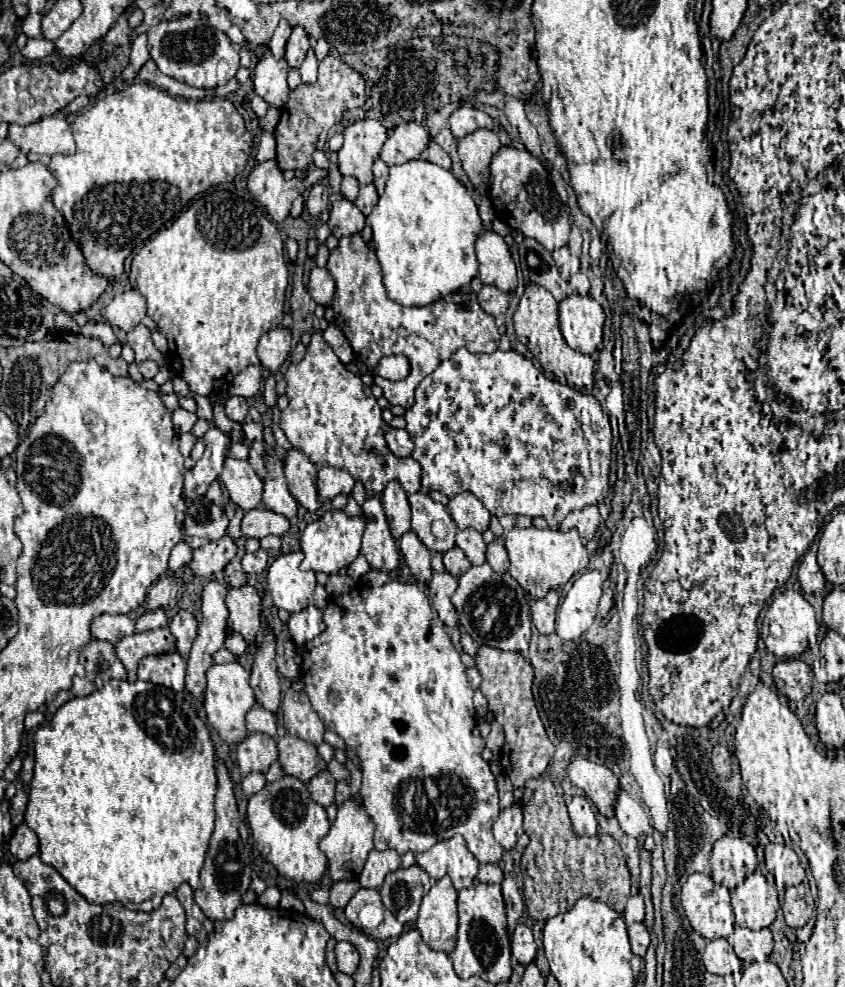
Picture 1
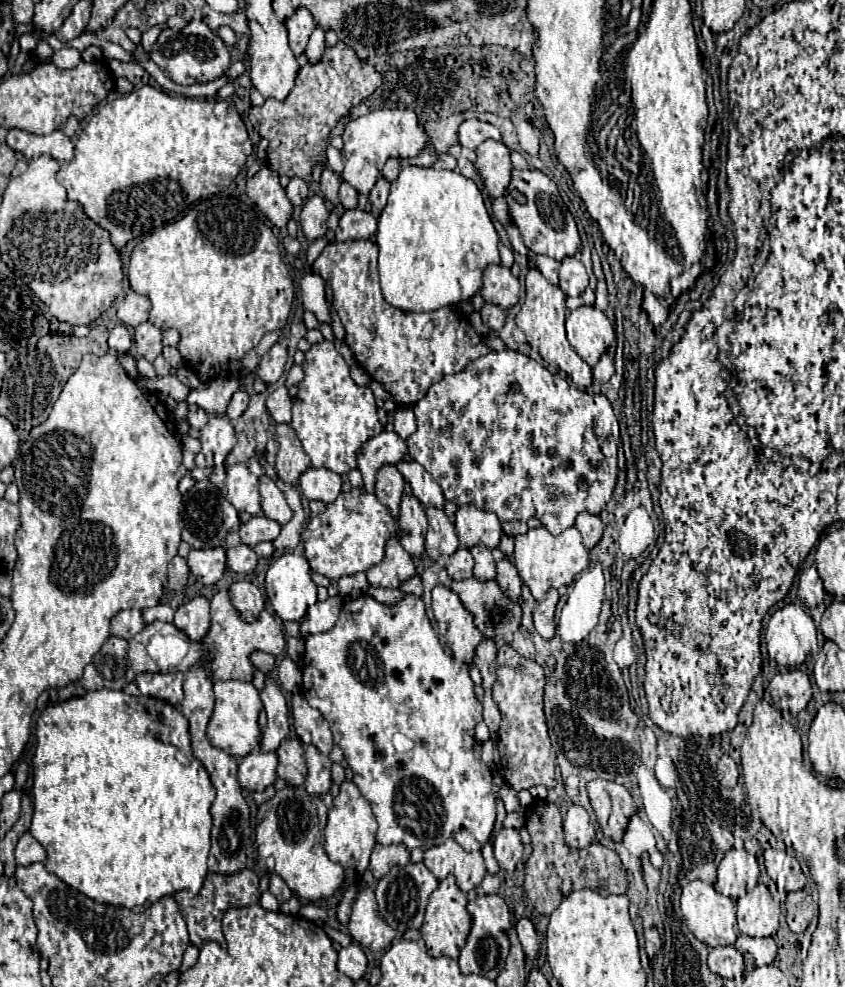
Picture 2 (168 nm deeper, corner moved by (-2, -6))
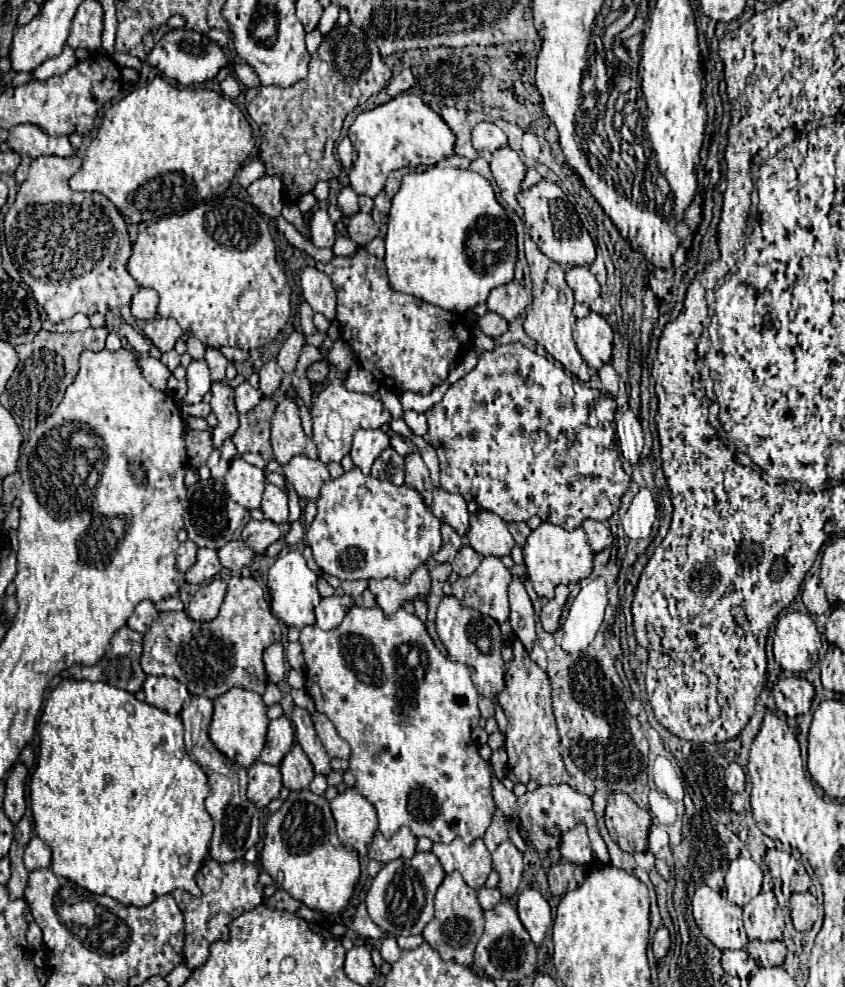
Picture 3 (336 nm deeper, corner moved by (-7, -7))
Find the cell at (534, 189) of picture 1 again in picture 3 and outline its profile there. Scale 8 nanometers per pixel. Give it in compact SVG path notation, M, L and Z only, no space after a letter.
M541 180L537 186L523 190L519 194L519 204L525 210L527 230L545 256L549 256L557 264L567 264L567 266L579 266L579 264L589 266L595 260L595 244L585 226L581 224L573 204L557 184Z

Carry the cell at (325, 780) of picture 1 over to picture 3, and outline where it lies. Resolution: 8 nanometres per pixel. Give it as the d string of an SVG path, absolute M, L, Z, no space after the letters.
M295 706L293 708L293 714L291 714L291 720L293 720L293 726L295 726L295 736L297 736L297 742L301 744L303 752L307 754L307 758L311 760L313 768L317 774L329 774L331 772L331 758L327 756L315 728L313 728L313 720L311 720L311 714L305 710L305 708L299 708Z

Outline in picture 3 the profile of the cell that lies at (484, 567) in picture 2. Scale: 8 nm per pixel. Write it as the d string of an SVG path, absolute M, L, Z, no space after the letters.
M487 556L471 576L453 582L451 590L463 608L479 610L501 624L509 618L509 582L511 572L503 566L503 562L495 556Z

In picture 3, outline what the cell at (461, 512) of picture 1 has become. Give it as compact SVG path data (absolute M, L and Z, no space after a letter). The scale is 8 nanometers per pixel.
M487 510L471 514L467 538L471 548L481 556L501 558L511 554L511 548L515 546L513 536L509 534L507 522Z

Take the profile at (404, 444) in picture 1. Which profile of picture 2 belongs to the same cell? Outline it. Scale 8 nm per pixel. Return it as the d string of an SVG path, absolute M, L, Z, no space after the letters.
M382 431L380 435L368 439L358 453L358 469L364 477L364 485L369 494L375 494L378 467L386 463L398 463L404 459L408 447L394 431Z

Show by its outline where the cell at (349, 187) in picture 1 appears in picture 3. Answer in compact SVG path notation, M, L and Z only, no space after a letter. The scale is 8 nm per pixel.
M345 186L345 188L339 192L339 196L337 196L337 206L339 206L339 210L341 210L341 214L343 214L345 218L351 218L351 216L355 216L355 214L359 212L357 194L353 192L351 186Z

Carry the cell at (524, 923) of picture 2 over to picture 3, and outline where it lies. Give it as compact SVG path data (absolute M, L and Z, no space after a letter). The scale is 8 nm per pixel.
M525 888L519 894L517 910L519 910L519 918L521 918L523 926L527 928L531 940L539 946L545 938L547 928L553 924L549 902L545 900L545 896L539 890Z

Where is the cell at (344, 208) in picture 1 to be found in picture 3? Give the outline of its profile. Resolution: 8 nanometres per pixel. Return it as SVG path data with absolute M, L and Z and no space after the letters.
M359 212L359 214L355 214L355 216L349 220L347 232L349 232L349 238L351 238L353 242L357 242L359 246L365 246L365 244L369 244L369 242L379 234L379 226L373 222L371 214Z

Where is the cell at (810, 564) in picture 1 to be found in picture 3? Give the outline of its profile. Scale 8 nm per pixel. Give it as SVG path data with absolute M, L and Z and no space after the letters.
M813 574L805 584L803 584L803 604L811 614L823 614L829 610L829 602L825 598L825 590L821 586L821 580L817 574Z

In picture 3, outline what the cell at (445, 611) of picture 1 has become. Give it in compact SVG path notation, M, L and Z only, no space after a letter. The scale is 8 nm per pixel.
M443 596L439 608L437 608L437 634L447 648L449 660L461 662L469 666L473 684L477 692L485 698L495 698L505 688L505 668L503 668L503 634L499 630L499 624L491 620L489 616L483 616L481 612L475 612L471 608L461 608L459 600L455 596Z

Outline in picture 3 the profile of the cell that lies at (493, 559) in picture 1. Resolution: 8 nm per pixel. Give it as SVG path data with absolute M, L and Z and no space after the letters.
M513 578L511 586L509 586L509 604L511 604L509 622L513 626L513 632L523 642L523 646L527 650L531 650L535 646L535 640L537 640L535 614L533 614L531 600L525 592L525 586L519 578Z

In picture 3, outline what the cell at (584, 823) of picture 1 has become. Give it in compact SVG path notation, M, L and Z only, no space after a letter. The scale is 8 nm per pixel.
M577 824L577 828L561 834L561 860L571 864L591 864L593 862L593 850L589 844L587 828L585 824Z

